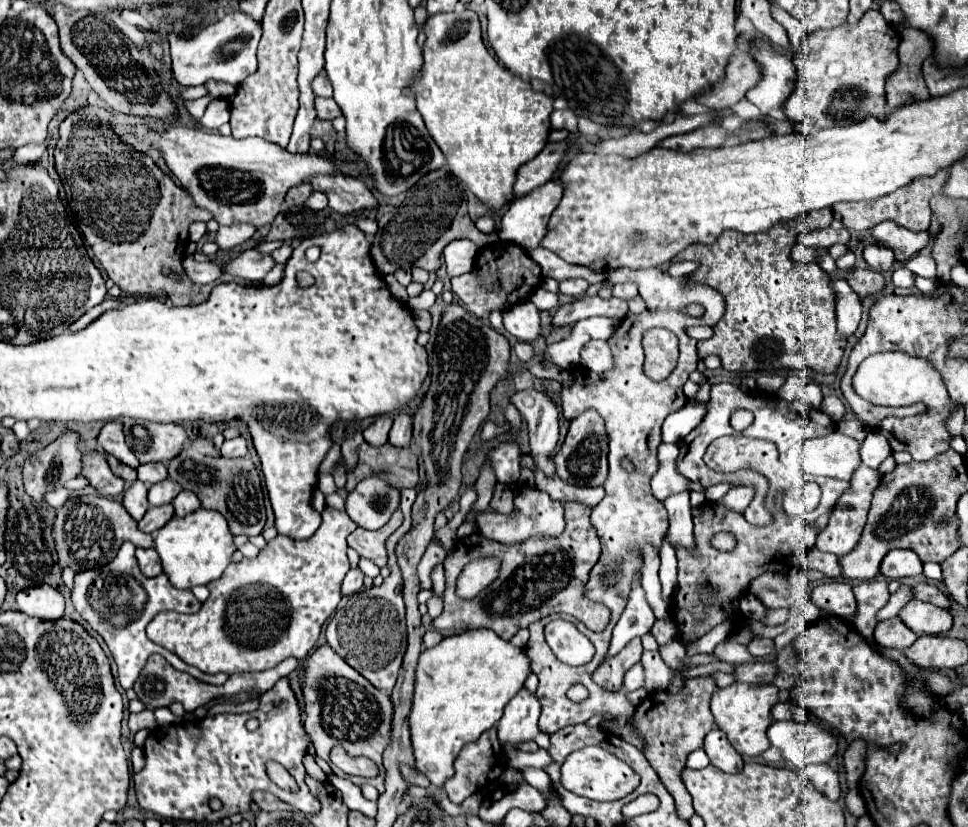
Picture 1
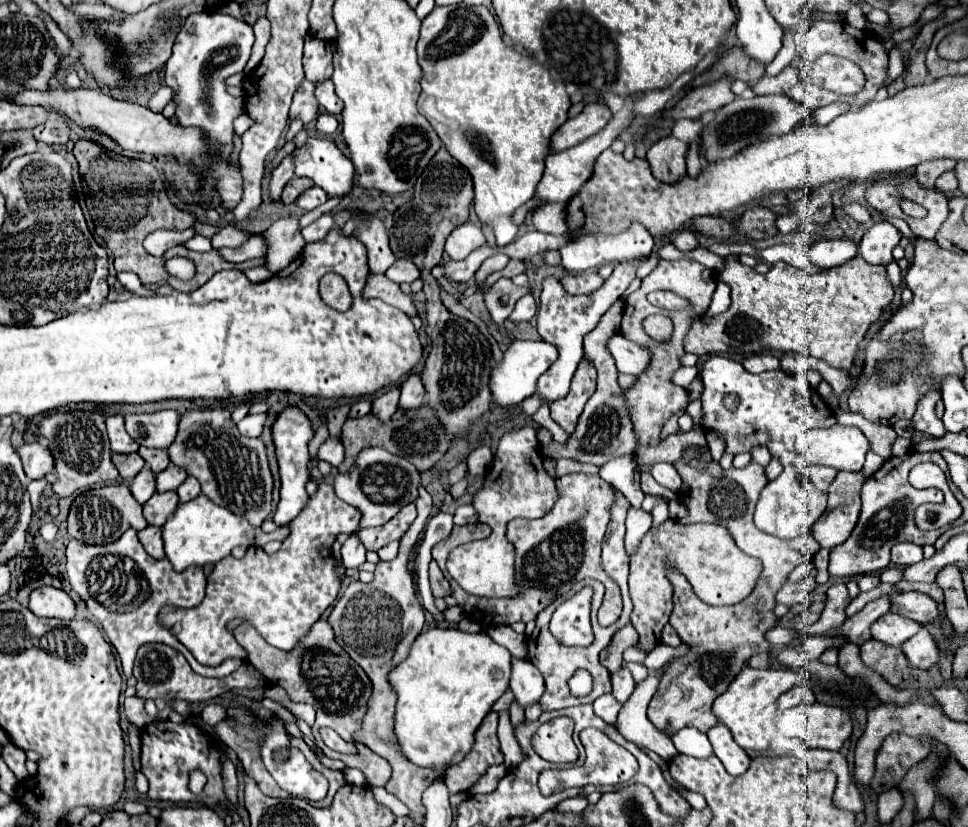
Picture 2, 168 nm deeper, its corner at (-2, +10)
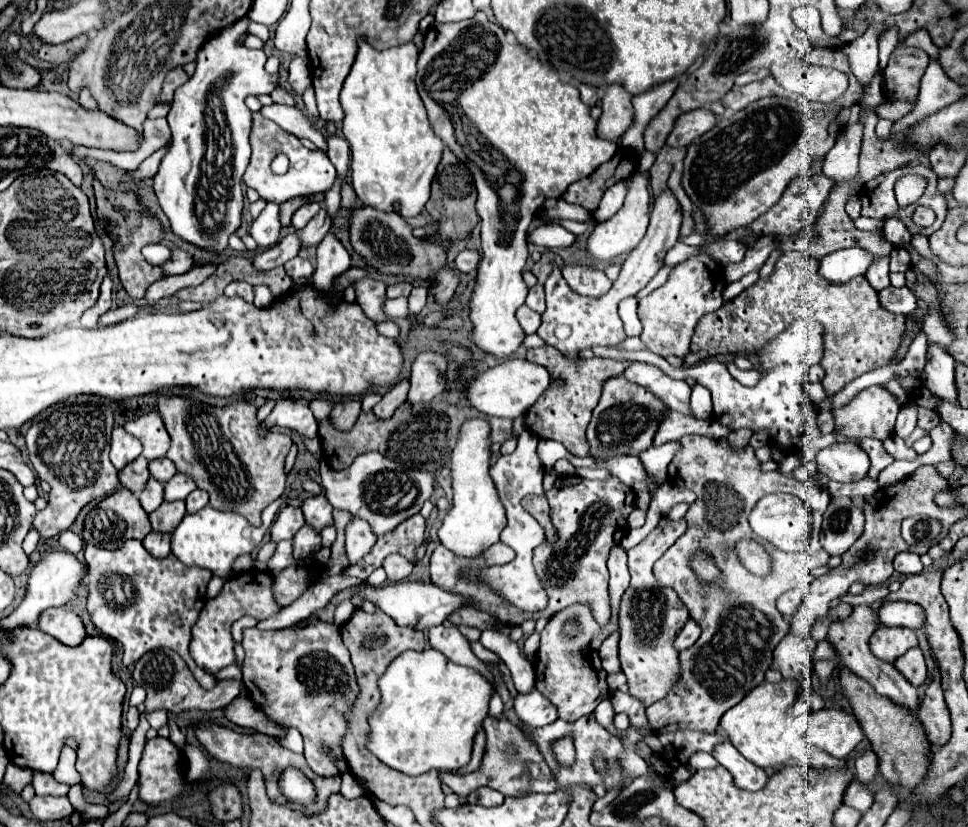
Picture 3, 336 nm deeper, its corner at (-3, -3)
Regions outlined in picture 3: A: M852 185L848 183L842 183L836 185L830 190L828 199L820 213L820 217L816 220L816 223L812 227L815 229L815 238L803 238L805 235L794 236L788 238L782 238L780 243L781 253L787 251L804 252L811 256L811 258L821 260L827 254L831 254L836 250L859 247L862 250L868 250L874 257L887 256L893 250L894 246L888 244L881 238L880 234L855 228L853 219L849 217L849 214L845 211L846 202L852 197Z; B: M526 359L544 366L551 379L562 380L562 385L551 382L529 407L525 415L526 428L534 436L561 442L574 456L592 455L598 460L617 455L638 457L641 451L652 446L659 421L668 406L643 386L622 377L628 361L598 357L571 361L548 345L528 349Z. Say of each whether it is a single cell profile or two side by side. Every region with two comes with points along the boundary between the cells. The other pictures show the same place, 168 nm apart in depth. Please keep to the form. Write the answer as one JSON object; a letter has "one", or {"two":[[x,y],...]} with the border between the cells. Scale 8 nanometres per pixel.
{"A":"one","B":{"two":[[621,375],[609,377],[601,386],[600,395],[585,431],[588,454]]}}

